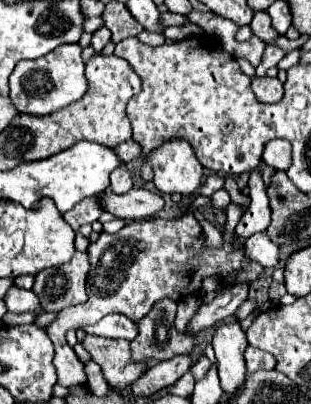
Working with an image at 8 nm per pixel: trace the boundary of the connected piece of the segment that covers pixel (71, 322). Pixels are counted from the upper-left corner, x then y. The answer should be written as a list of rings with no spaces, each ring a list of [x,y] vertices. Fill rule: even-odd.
[[[236,203],[226,207],[226,233],[224,233],[224,247],[222,249],[206,249],[204,247],[204,233],[194,215],[186,215],[180,219],[148,219],[148,221],[132,221],[124,225],[118,233],[102,233],[96,243],[90,243],[88,255],[92,269],[86,279],[86,293],[88,301],[82,305],[66,307],[56,313],[56,319],[46,327],[48,337],[54,343],[54,367],[58,371],[58,385],[72,387],[78,383],[86,383],[84,365],[76,357],[74,349],[66,341],[68,329],[80,329],[84,325],[94,325],[108,313],[124,313],[132,321],[142,319],[150,307],[164,299],[184,299],[188,295],[198,295],[202,281],[210,275],[216,275],[224,281],[226,275],[238,273],[238,283],[248,281],[252,283],[260,273],[262,265],[250,263],[244,257],[244,249],[232,249],[234,227],[244,215],[244,209]]]

